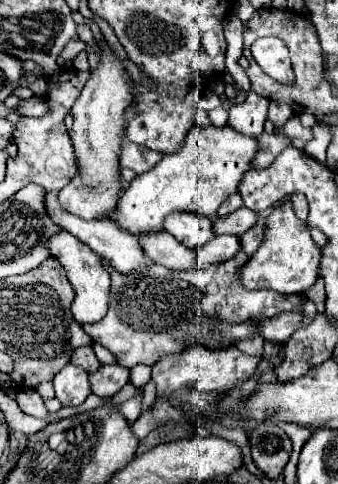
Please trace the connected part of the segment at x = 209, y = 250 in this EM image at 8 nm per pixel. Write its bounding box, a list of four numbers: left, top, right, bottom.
[197,235,241,265]

